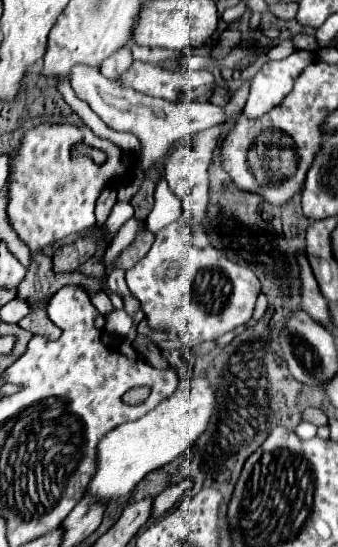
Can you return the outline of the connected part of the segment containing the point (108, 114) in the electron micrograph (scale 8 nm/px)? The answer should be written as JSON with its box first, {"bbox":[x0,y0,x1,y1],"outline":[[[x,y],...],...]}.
{"bbox":[71,65,225,172],"outline":[[[77,65],[77,69],[71,73],[71,87],[75,89],[77,97],[87,101],[91,109],[109,127],[113,127],[115,131],[129,131],[141,139],[142,152],[139,156],[139,166],[143,172],[159,157],[163,157],[175,141],[187,139],[197,131],[203,131],[207,127],[225,121],[221,107],[209,101],[165,101],[159,97],[149,97],[145,93],[121,85],[117,79],[107,79],[99,69],[91,69],[85,65]]]}

